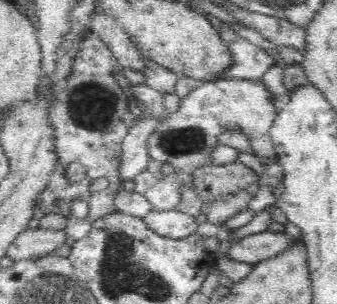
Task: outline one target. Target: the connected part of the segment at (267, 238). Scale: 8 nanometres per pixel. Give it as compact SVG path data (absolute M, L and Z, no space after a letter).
M261 232L243 239L232 240L228 255L233 260L253 264L275 256L284 246L291 244L291 240L293 238L284 233Z

